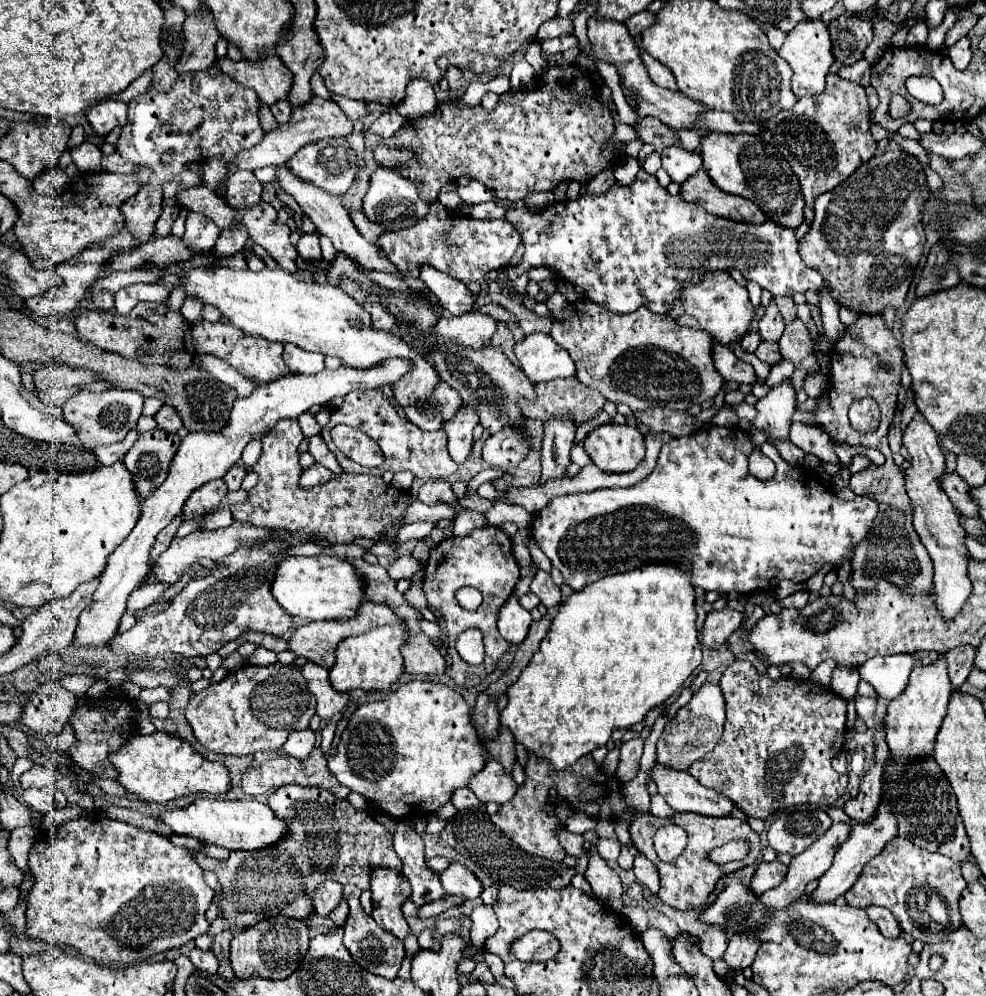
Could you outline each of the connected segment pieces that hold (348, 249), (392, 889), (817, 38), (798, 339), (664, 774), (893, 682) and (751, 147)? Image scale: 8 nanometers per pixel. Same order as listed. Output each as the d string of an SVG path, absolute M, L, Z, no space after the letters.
M284 165L278 167L276 181L280 183L280 189L282 189L284 193L288 193L288 195L292 195L292 197L296 199L296 203L298 203L298 205L304 209L304 213L312 219L312 223L316 225L316 229L318 229L322 235L326 235L338 251L344 251L344 253L356 257L358 263L364 265L366 269L384 271L384 273L392 273L392 275L398 275L398 277L400 277L400 273L396 271L396 267L394 267L386 257L382 257L382 255L378 253L378 247L376 247L374 243L366 241L366 239L358 233L358 229L354 227L354 223L352 223L350 217L348 217L348 211L346 211L344 205L340 203L340 197L334 197L334 195L326 193L324 189L318 189L316 185L310 185L308 181L302 181L300 177L294 177L294 175L290 173L290 169L286 169Z
M374 869L370 891L376 903L372 909L374 921L380 919L380 925L402 941L410 933L410 927L402 917L402 903L410 897L410 883L402 873L394 873L392 869Z
M816 19L816 21L804 21L798 23L786 37L784 45L778 49L778 55L782 59L788 61L790 69L794 71L792 75L792 91L798 99L802 97L812 97L824 91L826 85L826 75L830 65L834 63L834 55L832 55L832 41L828 35L828 27Z
M796 318L785 325L780 338L780 353L784 359L790 359L796 363L796 367L808 369L808 373L818 371L818 357L812 353L812 345L815 340L810 339L810 333L805 324Z
M656 763L648 775L658 785L658 793L678 813L692 811L710 817L726 817L734 809L734 803L726 795L716 789L706 789L688 771L678 773L676 769L666 769L666 765Z
M898 653L898 655L872 657L858 671L860 671L860 677L868 681L880 697L894 699L906 689L908 675L914 665L916 665L916 659L912 653L904 653L904 655Z
M712 131L702 139L700 155L704 161L704 171L724 193L754 201L770 221L782 227L796 229L804 221L804 197L798 177L786 159L762 137L746 133L726 135Z

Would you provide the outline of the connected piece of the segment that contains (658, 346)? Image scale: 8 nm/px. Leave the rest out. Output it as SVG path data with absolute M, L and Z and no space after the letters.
M574 301L560 313L552 315L552 339L568 349L576 363L576 379L584 385L598 389L606 399L624 403L632 411L644 411L648 407L664 407L686 411L690 405L702 405L716 397L724 379L712 365L712 337L702 329L678 325L668 315L650 313L650 309L636 309L634 313L614 313L594 301Z

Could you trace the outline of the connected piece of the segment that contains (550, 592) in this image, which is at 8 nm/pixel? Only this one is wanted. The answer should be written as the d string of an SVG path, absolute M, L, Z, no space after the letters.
M538 571L538 573L536 573L536 577L534 577L532 585L530 585L530 591L532 591L532 593L540 599L540 603L542 603L544 607L548 607L548 609L560 605L560 599L562 599L560 587L556 587L556 585L552 583L550 573L546 573L546 571Z

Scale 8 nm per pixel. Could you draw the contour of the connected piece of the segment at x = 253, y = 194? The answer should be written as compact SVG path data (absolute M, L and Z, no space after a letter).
M238 171L238 175L232 175L228 179L228 191L226 191L226 201L236 207L236 209L246 209L250 203L260 199L260 183L254 179L250 171Z

